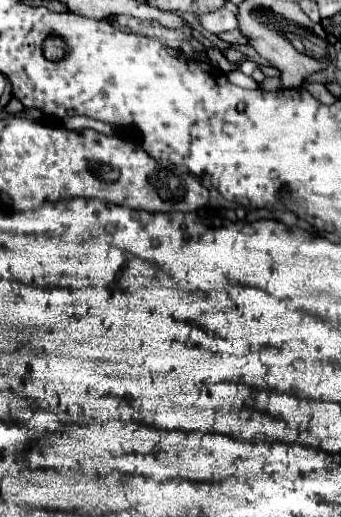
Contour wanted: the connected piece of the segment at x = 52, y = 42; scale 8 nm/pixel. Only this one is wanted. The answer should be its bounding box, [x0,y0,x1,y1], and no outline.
[43,36,65,60]

